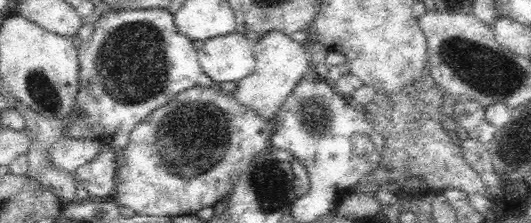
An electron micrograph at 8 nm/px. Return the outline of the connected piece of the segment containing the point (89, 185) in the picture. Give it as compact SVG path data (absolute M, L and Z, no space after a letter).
M104 149L90 162L77 167L75 178L79 187L84 188L92 201L108 199L115 191L118 173L118 157L110 149Z

